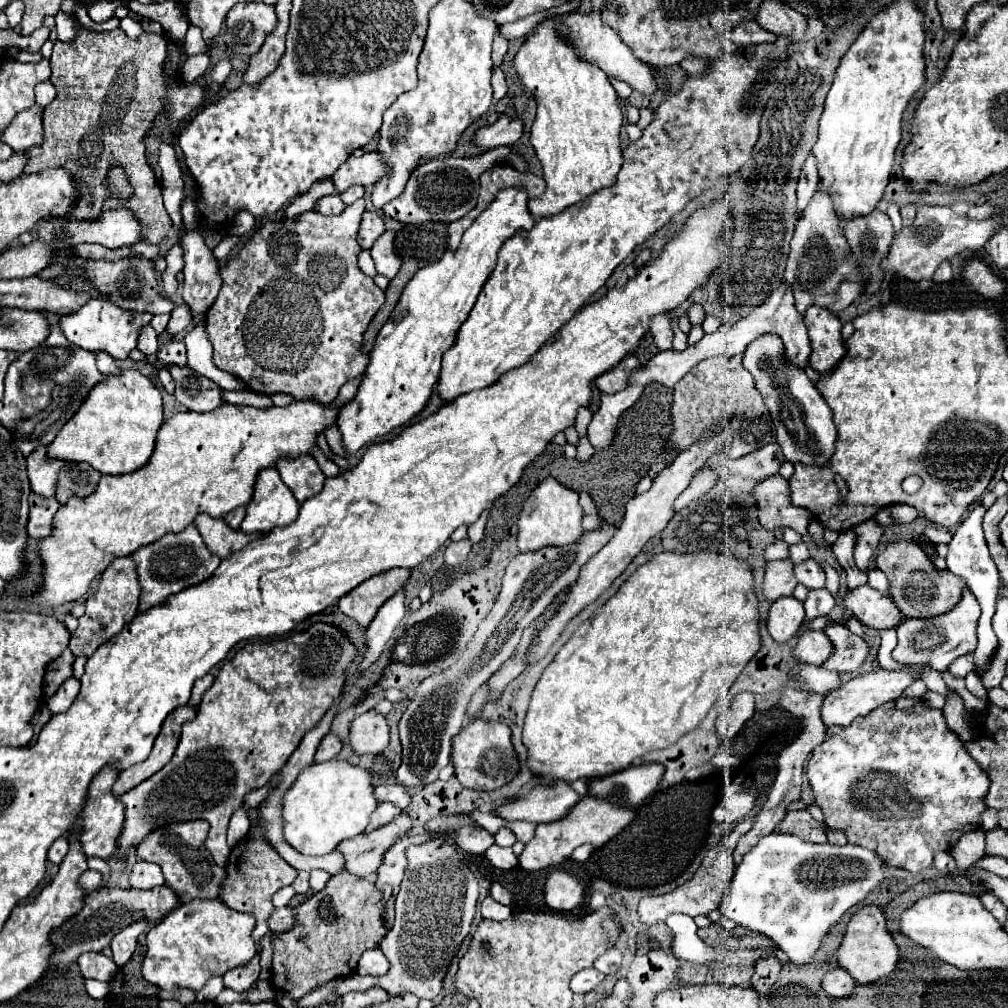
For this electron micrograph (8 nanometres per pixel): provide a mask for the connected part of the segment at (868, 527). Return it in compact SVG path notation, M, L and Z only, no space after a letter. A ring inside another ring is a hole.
M871 518L871 520L865 520L863 524L855 526L853 530L857 534L857 542L855 542L855 562L857 562L857 568L861 572L867 572L869 558L873 556L873 550L879 546L885 528Z

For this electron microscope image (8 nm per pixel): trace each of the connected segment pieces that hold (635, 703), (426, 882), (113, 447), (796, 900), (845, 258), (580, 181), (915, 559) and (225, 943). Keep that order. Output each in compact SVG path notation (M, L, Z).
M697 550L697 552L659 552L655 558L651 558L647 564L639 566L635 574L619 588L615 596L611 596L593 618L581 624L581 628L569 638L569 642L559 650L559 654L553 658L553 662L543 670L529 704L529 712L525 716L523 724L523 742L529 750L529 768L547 782L565 780L573 782L577 778L597 778L607 776L613 772L619 772L627 766L631 766L637 758L641 758L647 752L667 748L675 744L681 736L697 728L697 724L705 718L717 696L727 690L735 678L743 672L743 668L749 664L749 660L757 654L761 648L761 634L759 634L759 610L757 610L757 594L755 594L755 582L753 582L753 568L745 562L741 562L733 552L709 552L709 550Z
M437 836L421 846L407 850L409 868L395 900L395 920L391 932L383 938L381 950L391 962L385 976L369 978L367 986L381 986L391 996L405 992L417 998L433 1000L443 988L443 978L457 956L465 936L471 930L477 906L477 880L451 840Z
M121 370L121 374L105 376L103 384L97 384L89 392L83 408L79 408L49 444L49 452L61 460L89 462L101 474L129 474L149 462L161 424L161 392L141 372Z
M773 832L743 856L719 908L735 924L767 934L793 964L805 966L843 914L885 880L883 868L879 856L861 846L813 844Z
M819 190L815 192L815 200L811 200L807 212L803 212L803 218L797 222L787 258L785 284L791 286L795 306L801 316L809 306L821 306L833 314L839 314L861 294L865 286L857 272L855 256L851 256L851 248L847 248L847 240L841 234L841 224L835 220L831 200L827 200L827 196L823 196Z
M547 18L545 22L541 22L527 36L525 44L515 56L515 70L523 86L531 90L537 100L537 118L531 128L531 144L543 166L543 180L547 182L547 188L543 196L529 200L529 210L535 218L555 216L563 212L565 206L571 206L573 202L581 202L587 196L599 192L601 188L615 184L617 172L621 170L621 152L623 152L619 140L623 126L623 110L617 92L613 90L603 70L595 68L593 64L589 66L587 62L581 62L575 56L575 50L555 32L555 26L557 26L557 18Z
M899 540L889 544L879 556L877 556L877 568L889 578L889 594L899 604L899 610L907 618L923 618L923 616L937 616L939 612L947 612L947 608L953 608L957 604L965 584L957 576L951 576L951 572L941 572L933 566L933 562L927 558L927 554L911 540Z
M191 900L181 904L147 932L147 954L143 960L143 978L161 988L189 988L199 992L209 978L245 966L255 956L255 916L227 910L221 900Z

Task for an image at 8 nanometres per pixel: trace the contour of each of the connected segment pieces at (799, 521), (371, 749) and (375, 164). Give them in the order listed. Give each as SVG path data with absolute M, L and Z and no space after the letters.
M769 476L759 482L753 488L753 496L757 500L759 522L763 528L793 528L801 536L807 532L807 522L813 514L805 508L793 506L789 482L783 476Z
M369 710L351 722L349 742L357 754L379 754L389 744L389 726L385 716Z
M367 152L361 158L351 156L335 172L335 176L331 176L335 194L343 194L353 184L361 184L361 186L369 188L375 184L375 180L379 176L383 176L383 172L385 172L385 164L383 164L383 160L379 160L377 152Z

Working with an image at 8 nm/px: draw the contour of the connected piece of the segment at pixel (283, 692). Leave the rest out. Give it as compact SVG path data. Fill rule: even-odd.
M319 622L309 626L305 632L293 634L291 638L251 642L231 660L223 662L213 686L203 694L203 700L197 706L195 720L183 726L181 740L171 762L149 780L141 782L121 796L121 802L125 804L125 822L121 834L115 840L121 862L125 864L129 848L141 844L153 830L175 822L201 818L211 824L207 850L213 854L215 864L225 868L231 852L225 840L229 818L243 806L243 798L251 790L265 786L273 776L281 772L289 756L297 750L301 738L323 718L323 712L327 712L331 700L335 700L335 696L341 692L347 680L347 668L351 668L355 656L357 650L347 636L343 636L335 626Z

